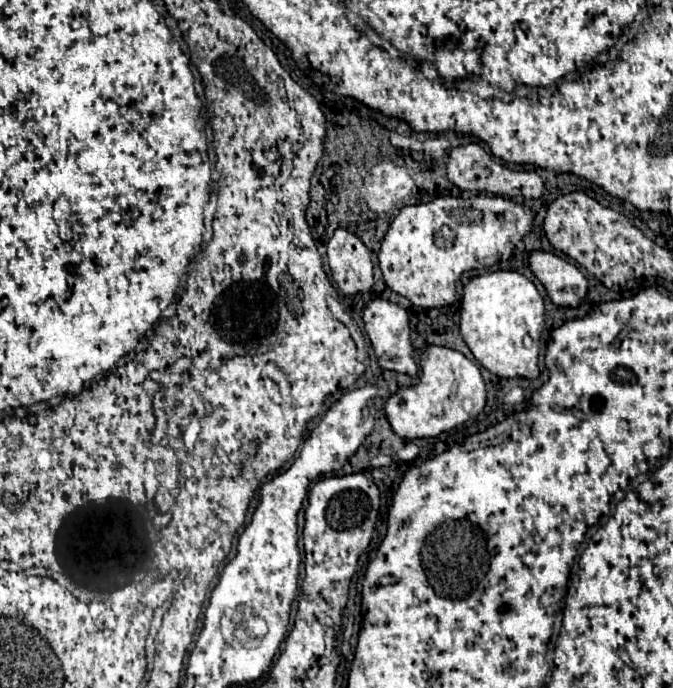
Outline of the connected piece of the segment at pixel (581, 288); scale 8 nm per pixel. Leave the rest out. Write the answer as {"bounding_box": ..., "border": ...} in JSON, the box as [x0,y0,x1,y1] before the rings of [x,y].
{"bounding_box":[529,252,589,308],"border":[[[533,252],[529,258],[531,272],[543,282],[553,304],[563,308],[577,308],[583,304],[589,280],[575,266],[551,252]]]}

